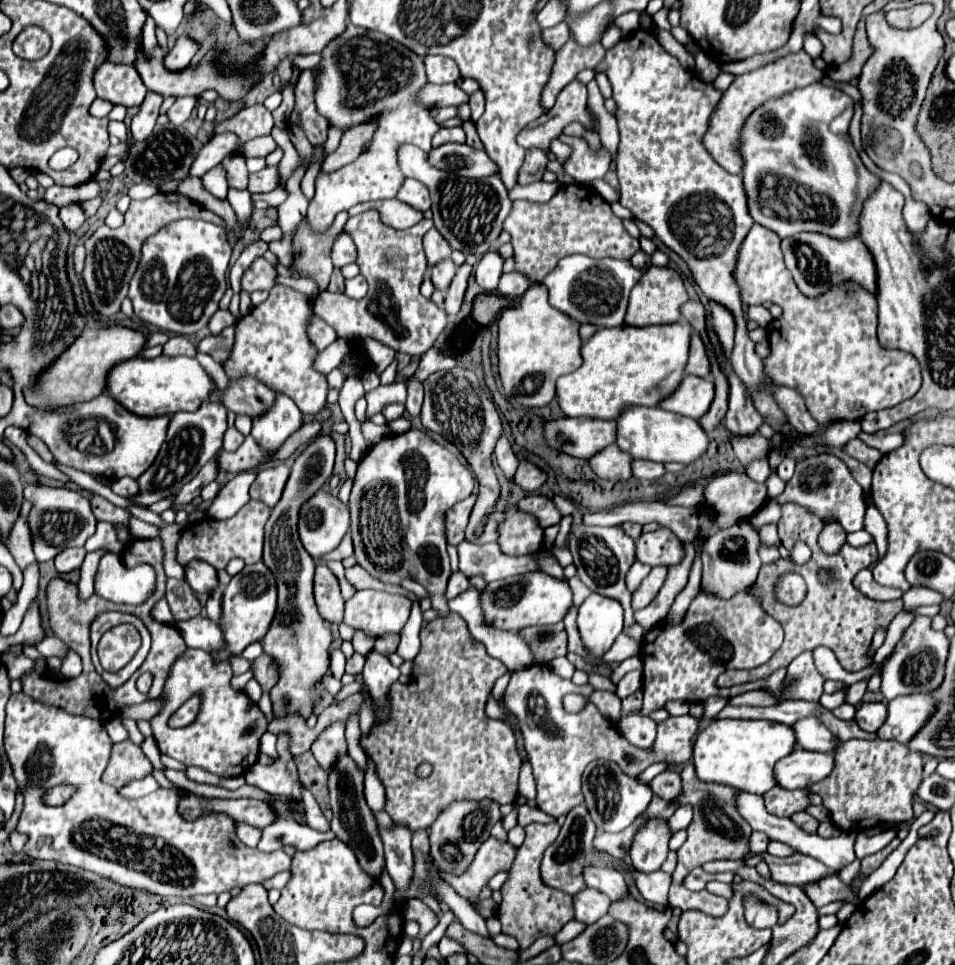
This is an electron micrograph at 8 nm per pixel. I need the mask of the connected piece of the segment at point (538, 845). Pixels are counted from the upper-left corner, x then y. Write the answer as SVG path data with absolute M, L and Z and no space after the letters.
M530 823L526 827L526 839L522 843L522 847L516 853L516 859L512 863L510 869L510 877L504 883L502 891L502 903L498 909L498 919L502 923L502 931L514 939L518 939L520 949L528 949L538 937L544 935L556 935L568 921L574 919L574 905L572 905L572 897L546 887L540 879L540 859L544 849L558 837L560 833L560 825L554 823Z

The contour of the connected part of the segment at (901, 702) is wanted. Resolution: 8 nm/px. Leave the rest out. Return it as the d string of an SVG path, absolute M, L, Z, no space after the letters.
M918 693L918 695L904 695L888 703L888 717L884 725L878 729L880 739L894 739L898 743L908 743L920 729L930 715L934 715L936 699Z

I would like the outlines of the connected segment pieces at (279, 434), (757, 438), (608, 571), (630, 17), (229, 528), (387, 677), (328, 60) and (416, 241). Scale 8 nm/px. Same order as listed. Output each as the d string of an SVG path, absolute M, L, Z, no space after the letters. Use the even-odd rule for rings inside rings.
M276 393L274 407L252 421L252 437L258 439L266 451L276 451L294 431L302 427L302 413L288 395Z
M730 433L730 443L732 443L732 449L734 449L734 453L736 453L736 457L740 459L742 465L750 463L756 457L762 457L768 451L768 445L770 445L770 441L764 439L760 433L740 435L740 437Z
M580 527L570 539L570 551L578 569L580 581L594 593L616 599L624 607L624 625L632 625L632 593L626 589L626 573L634 563L634 541L624 533L622 527Z
M630 11L630 13L620 15L620 17L616 19L616 25L622 27L622 35L630 35L630 33L634 33L634 29L640 27L640 25L638 25L638 17L640 17L638 11Z
M248 501L234 517L226 521L214 521L214 519L202 519L200 523L188 525L190 529L184 531L180 543L178 543L178 561L180 565L186 565L192 559L202 559L210 563L214 569L224 569L226 563L232 557L242 557L246 565L258 563L262 559L262 543L264 543L264 523L270 517L270 507L266 507L260 501ZM204 527L210 527L210 539L204 535Z
M372 649L370 655L366 655L366 665L364 665L362 677L364 677L364 683L368 687L370 697L378 705L378 715L382 719L386 719L386 713L388 713L386 693L388 693L390 685L394 681L398 681L400 674L400 669L396 669L390 663L390 659L386 655L378 653L376 649Z
M348 23L346 31L338 39L330 41L322 49L322 59L316 65L318 73L314 77L314 99L316 109L330 125L348 131L352 125L376 121L376 131L370 147L360 153L360 157L332 173L318 173L316 177L316 197L308 207L310 227L324 231L338 211L346 211L362 201L376 201L396 197L404 175L400 173L396 151L402 143L412 143L430 151L432 137L440 129L430 115L430 107L418 103L418 91L428 83L424 57L414 55L402 43L386 39L376 31L366 31Z
M370 209L356 217L350 217L344 231L354 239L360 273L368 281L368 293L364 299L350 299L344 293L322 293L316 299L316 313L334 327L340 339L372 337L382 345L392 347L398 353L412 357L424 355L438 335L446 327L446 313L430 299L420 295L420 283L426 271L426 255L422 249L422 237L432 227L432 219L422 219L410 229L392 229L378 219L378 211Z

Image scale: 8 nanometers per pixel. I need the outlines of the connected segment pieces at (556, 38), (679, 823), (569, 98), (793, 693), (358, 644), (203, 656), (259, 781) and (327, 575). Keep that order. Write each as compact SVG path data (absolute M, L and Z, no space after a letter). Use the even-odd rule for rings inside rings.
M562 21L558 23L558 27L550 27L550 31L542 29L542 39L546 39L548 47L558 51L558 47L562 47L568 41L568 25Z
M690 805L678 807L678 809L676 809L676 813L674 813L674 815L668 819L670 833L674 835L676 831L680 831L680 829L686 829L686 827L690 825L690 821L692 821L692 809L690 809Z
M578 79L570 81L556 99L556 105L542 115L542 119L532 121L528 127L524 127L518 135L518 145L524 149L532 149L532 147L540 147L540 149L548 149L550 141L556 139L562 129L572 123L572 121L580 121L586 127L594 127L594 121L588 115L586 109L586 85L580 83Z
M806 651L798 655L790 665L786 673L786 690L783 696L784 701L790 699L804 699L804 701L818 701L824 693L824 677L818 673L812 653Z
M356 631L354 637L352 637L352 645L354 645L354 651L356 653L362 653L366 655L372 647L374 647L374 635L366 635L364 631Z
M186 649L172 663L162 689L162 709L150 719L152 735L160 753L174 757L184 765L196 765L222 777L244 775L256 763L260 737L266 731L268 719L244 691L234 691L230 687L230 677L230 663L214 663L214 659L202 649ZM194 693L202 693L202 707L196 721L182 729L170 729L170 715Z
M288 735L278 737L280 759L274 761L272 767L264 767L256 763L244 777L248 785L256 785L270 795L284 795L292 801L302 801L298 787L298 771L286 745L288 745Z
M326 565L316 567L314 597L316 597L316 605L322 619L328 623L340 625L344 615L344 599L340 595L340 585L336 575Z

